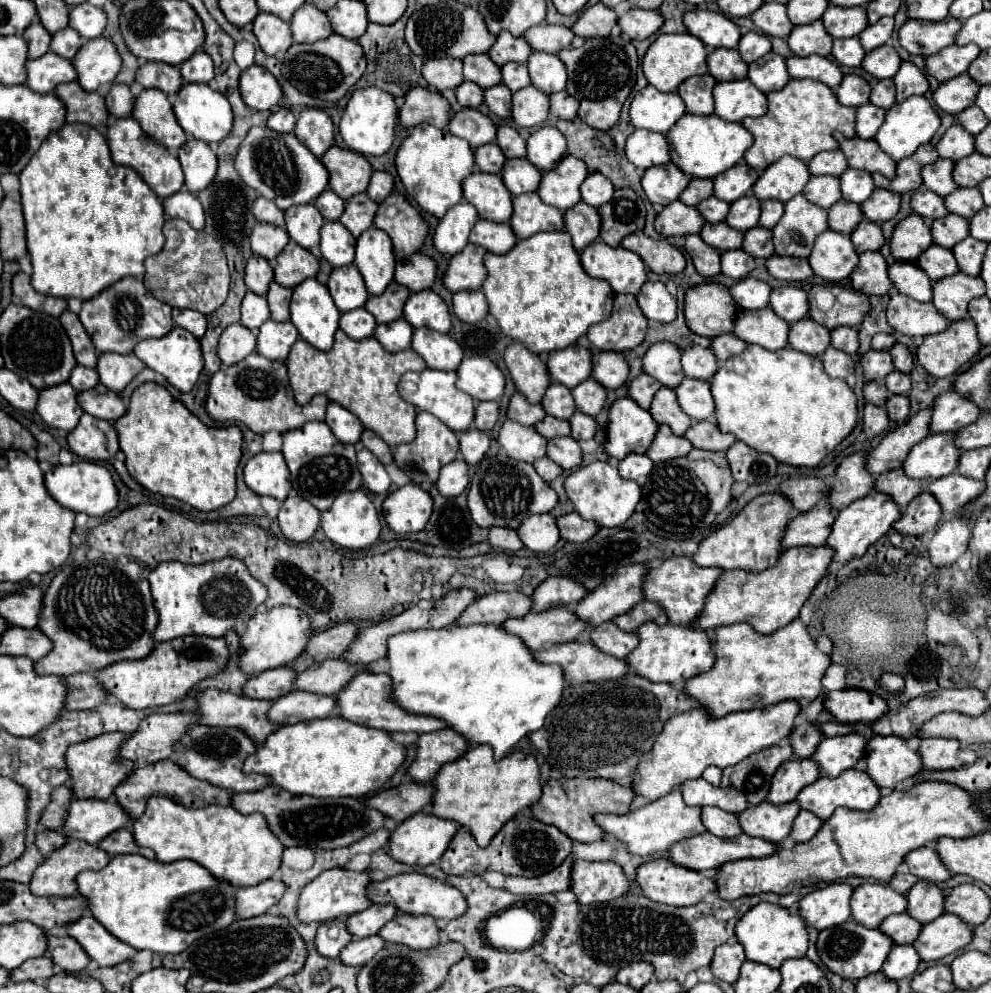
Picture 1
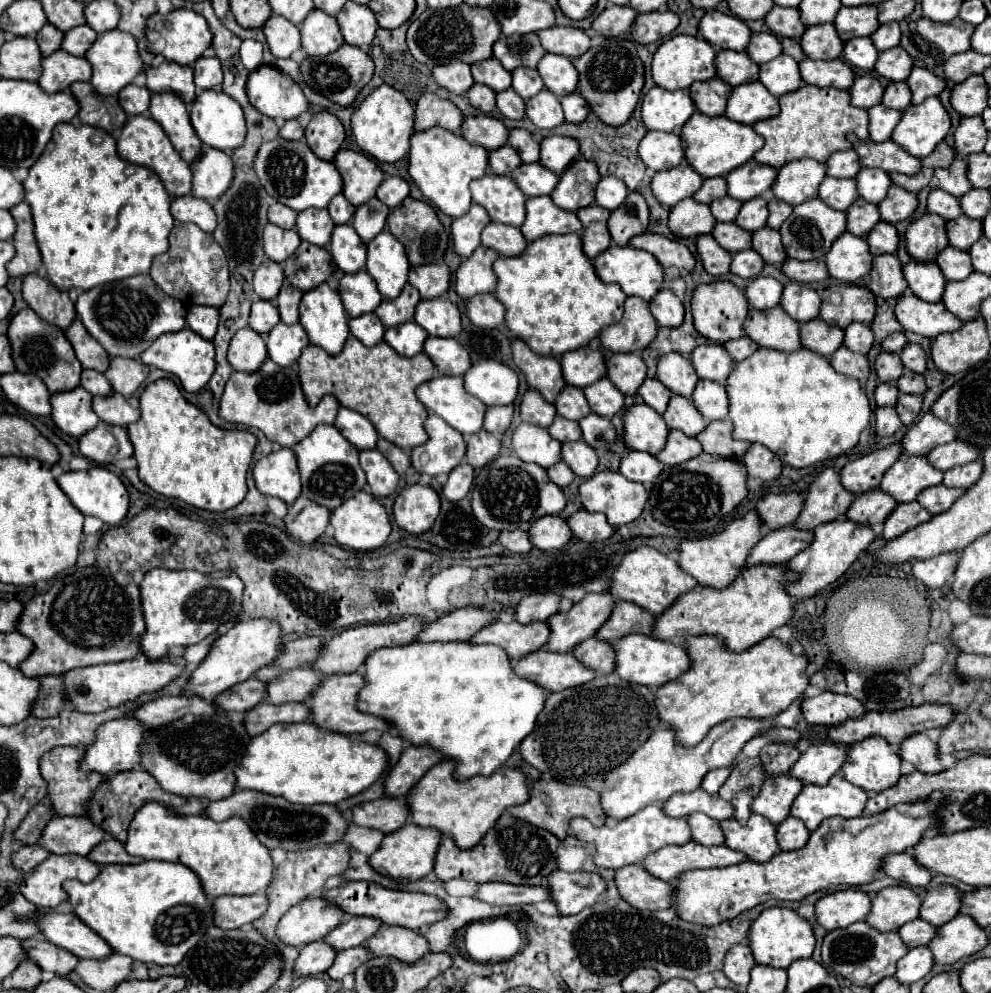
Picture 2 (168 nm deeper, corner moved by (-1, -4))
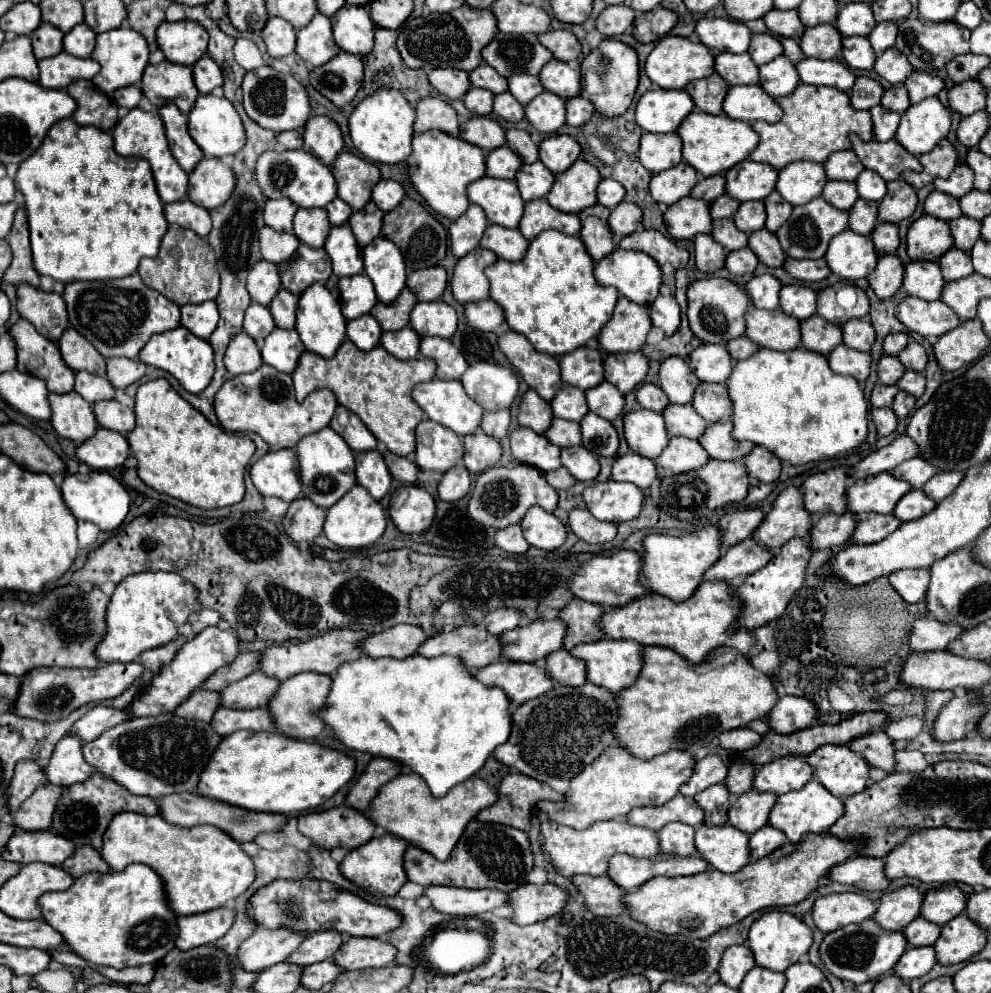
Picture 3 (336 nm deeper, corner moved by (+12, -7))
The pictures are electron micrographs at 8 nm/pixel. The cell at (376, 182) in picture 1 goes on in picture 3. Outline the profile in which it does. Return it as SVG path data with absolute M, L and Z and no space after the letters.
M381 179L373 187L373 201L375 201L375 205L379 205L381 211L395 209L403 201L403 197L405 197L405 191L403 191L403 187L397 181Z

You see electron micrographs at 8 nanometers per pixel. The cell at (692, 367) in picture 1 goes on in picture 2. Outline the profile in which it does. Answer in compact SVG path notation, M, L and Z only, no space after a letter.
M704 344L694 348L694 352L690 354L690 362L702 380L714 380L720 384L726 382L734 366L732 358L720 344Z

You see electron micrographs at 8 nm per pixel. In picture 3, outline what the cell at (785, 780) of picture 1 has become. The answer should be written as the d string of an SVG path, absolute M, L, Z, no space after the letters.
M755 789L739 795L729 807L729 823L747 835L755 833L757 829L767 825L775 799L777 797L773 793L759 793Z

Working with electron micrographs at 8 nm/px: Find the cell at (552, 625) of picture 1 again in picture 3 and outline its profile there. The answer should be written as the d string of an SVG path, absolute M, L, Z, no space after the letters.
M461 625L451 631L439 631L417 649L417 655L437 657L437 655L453 655L459 657L467 671L475 673L481 667L501 659L501 643L499 637L487 633L477 625Z

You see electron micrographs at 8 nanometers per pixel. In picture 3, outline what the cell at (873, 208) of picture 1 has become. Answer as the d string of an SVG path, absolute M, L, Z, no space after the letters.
M905 179L889 181L887 189L887 195L879 203L879 221L899 223L901 219L911 217L919 203L917 191Z

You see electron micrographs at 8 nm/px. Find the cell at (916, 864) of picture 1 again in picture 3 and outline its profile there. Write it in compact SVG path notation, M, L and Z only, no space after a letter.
M859 855L835 865L829 871L829 879L843 885L853 885L861 891L883 891L889 885L889 879L883 873L883 861Z

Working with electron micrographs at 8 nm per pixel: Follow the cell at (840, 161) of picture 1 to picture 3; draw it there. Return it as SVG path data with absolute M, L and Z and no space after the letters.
M835 151L825 161L825 171L829 180L855 181L863 169L863 163L853 151Z

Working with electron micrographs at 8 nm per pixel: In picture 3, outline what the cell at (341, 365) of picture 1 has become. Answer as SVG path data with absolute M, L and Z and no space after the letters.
M345 341L337 355L325 359L321 355L305 351L299 359L299 365L293 373L297 401L303 401L309 393L317 389L331 389L337 395L337 401L349 411L355 411L367 429L395 455L415 453L415 427L423 419L423 409L415 405L411 391L421 381L431 381L435 377L435 361L417 357L409 361L399 361L391 357L381 345L371 351L361 351L355 343Z

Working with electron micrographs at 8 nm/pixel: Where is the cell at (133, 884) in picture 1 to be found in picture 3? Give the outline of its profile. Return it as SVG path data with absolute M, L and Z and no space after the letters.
M141 863L119 873L87 873L75 879L67 891L39 897L39 907L45 923L63 937L69 951L95 965L125 969L157 963L175 947L177 917L167 905L163 881Z

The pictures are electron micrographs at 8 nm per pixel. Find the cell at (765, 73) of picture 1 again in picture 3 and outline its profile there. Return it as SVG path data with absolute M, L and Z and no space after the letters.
M785 55L773 59L771 63L765 63L763 67L759 67L759 71L761 71L761 87L771 97L789 95L799 85L799 73Z

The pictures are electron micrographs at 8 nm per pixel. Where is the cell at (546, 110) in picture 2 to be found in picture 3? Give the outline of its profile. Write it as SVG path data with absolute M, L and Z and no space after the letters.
M543 91L525 107L525 117L535 129L561 129L565 125L565 99Z

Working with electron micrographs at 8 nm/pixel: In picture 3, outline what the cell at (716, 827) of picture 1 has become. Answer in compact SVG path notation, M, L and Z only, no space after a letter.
M669 823L659 831L659 847L661 853L667 855L679 855L679 857L689 857L695 853L695 843L693 843L693 833L695 829L683 823Z

